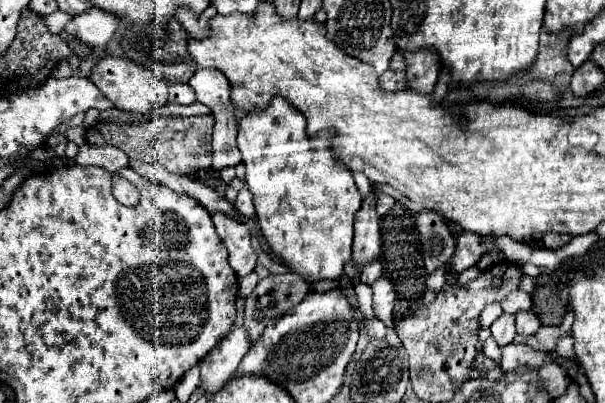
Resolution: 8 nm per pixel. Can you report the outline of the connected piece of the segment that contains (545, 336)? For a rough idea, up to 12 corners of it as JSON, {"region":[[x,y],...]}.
{"region":[[565,314],[561,326],[535,332],[541,346],[555,350],[557,338],[571,332],[573,314]]}

